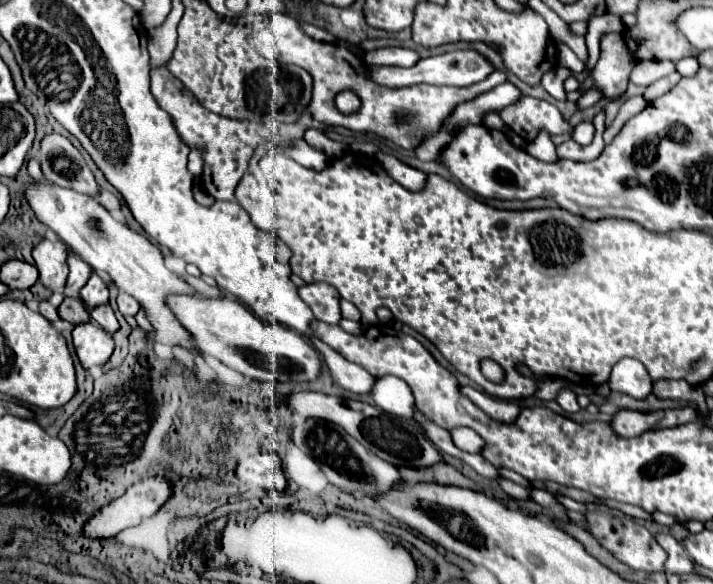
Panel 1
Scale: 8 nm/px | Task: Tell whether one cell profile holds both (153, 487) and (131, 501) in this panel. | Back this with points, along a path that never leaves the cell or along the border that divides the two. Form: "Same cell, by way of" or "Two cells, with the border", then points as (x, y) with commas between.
Same cell, by way of (144, 499)

